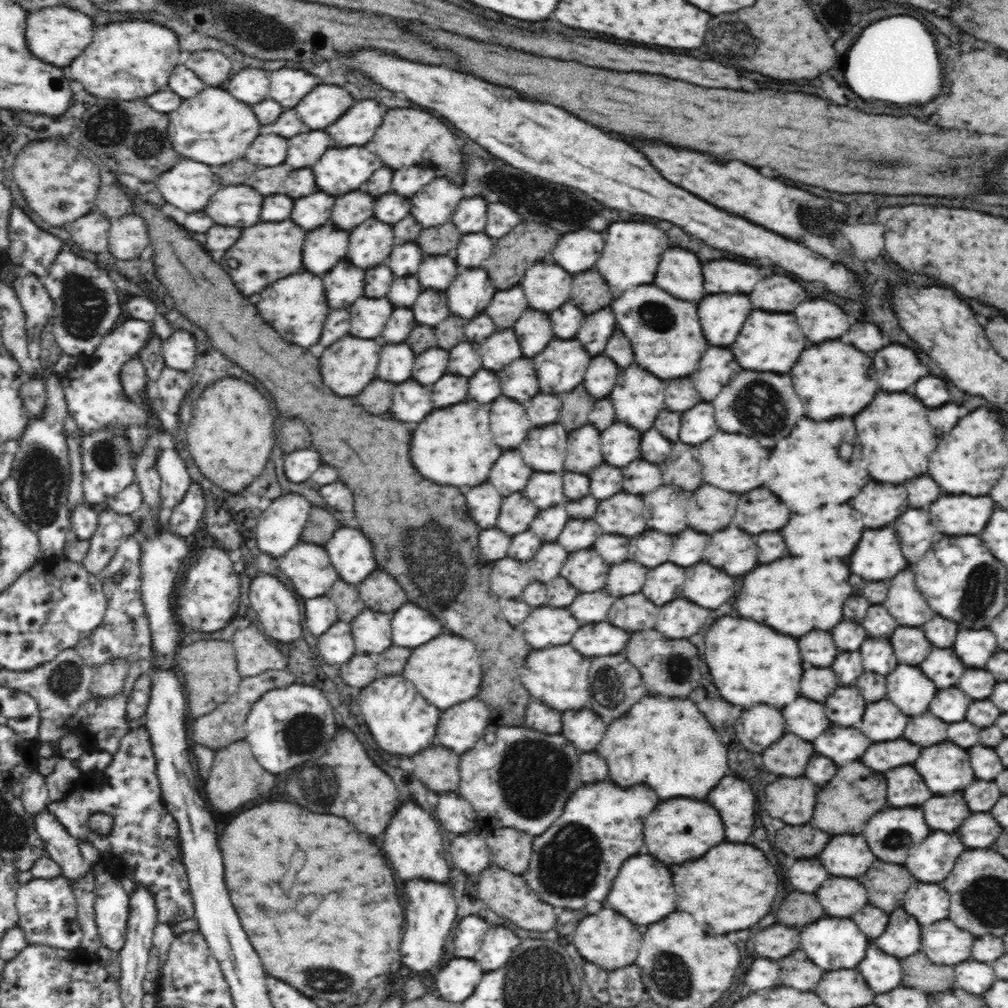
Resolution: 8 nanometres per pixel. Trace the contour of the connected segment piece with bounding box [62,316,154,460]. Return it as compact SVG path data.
M124 319L100 341L92 355L84 358L76 374L62 380L62 388L67 402L67 411L83 434L100 428L121 428L127 436L133 460L144 448L152 429L148 427L148 412L135 398L129 398L120 382L120 370L128 361L139 357L139 352L153 336L153 325L143 320Z

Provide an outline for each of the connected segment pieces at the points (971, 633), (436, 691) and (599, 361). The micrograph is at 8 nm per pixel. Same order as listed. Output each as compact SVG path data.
M964 630L956 634L956 642L952 648L966 666L984 668L998 646L990 630Z
M446 634L436 636L432 642L426 642L424 646L414 648L406 664L404 676L416 686L416 690L430 704L438 706L440 710L474 698L480 692L480 682L482 682L480 660L474 644L466 638L446 636Z
M596 356L590 362L584 376L584 388L588 390L588 394L594 398L604 398L612 392L616 382L618 382L618 366L606 356Z

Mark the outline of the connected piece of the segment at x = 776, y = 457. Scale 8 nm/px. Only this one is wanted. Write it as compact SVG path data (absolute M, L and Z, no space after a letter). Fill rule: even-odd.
M800 418L798 424L794 426L794 430L790 432L790 436L782 438L776 448L770 452L772 458L772 466L776 466L776 476L770 478L764 488L770 488L780 500L782 504L786 504L788 510L792 512L800 512L800 510L810 510L810 508L818 508L824 506L828 502L832 504L844 504L850 498L854 498L864 484L870 480L868 472L862 470L858 466L858 462L854 460L842 460L838 456L838 446L848 442L848 444L856 444L856 430L854 430L854 422L852 418L836 418L836 420L828 420L828 422L812 422L810 418Z

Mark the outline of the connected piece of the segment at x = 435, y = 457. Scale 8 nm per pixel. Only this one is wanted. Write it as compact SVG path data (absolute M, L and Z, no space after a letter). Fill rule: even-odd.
M470 400L428 414L426 420L414 430L410 446L410 458L418 472L438 484L450 486L478 486L486 482L490 468L504 452L490 436L488 410L488 404Z

